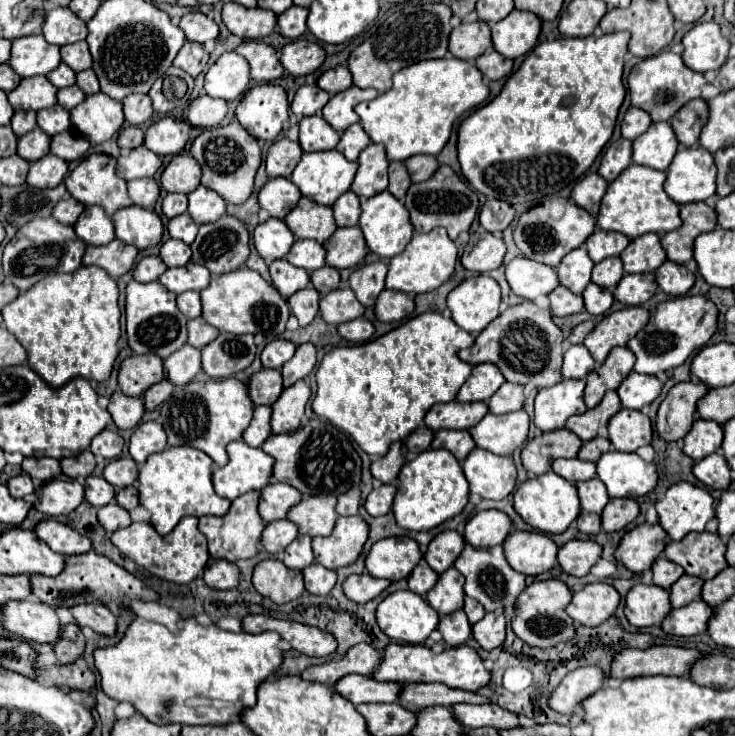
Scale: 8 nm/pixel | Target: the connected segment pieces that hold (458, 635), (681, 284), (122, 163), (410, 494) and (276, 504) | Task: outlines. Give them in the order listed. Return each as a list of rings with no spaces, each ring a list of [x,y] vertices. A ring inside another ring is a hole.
[[[456,610],[456,612],[452,612],[452,614],[440,618],[438,630],[440,630],[444,642],[454,648],[454,646],[464,644],[464,642],[470,638],[472,626],[470,626],[470,622],[468,622],[464,610]]]
[[[666,260],[658,270],[656,270],[656,282],[658,286],[672,296],[684,296],[692,284],[694,284],[694,274],[676,262]]]
[[[138,146],[130,150],[128,154],[118,156],[118,176],[124,180],[134,180],[134,178],[146,178],[154,176],[154,172],[162,166],[162,156],[154,154],[152,150]]]
[[[424,450],[412,462],[406,462],[398,474],[398,492],[392,512],[396,524],[404,530],[432,530],[448,518],[462,512],[468,502],[468,482],[458,460],[448,450]]]
[[[268,484],[268,488],[264,488],[260,492],[260,502],[258,502],[258,512],[262,516],[262,520],[274,522],[280,518],[286,518],[286,512],[290,506],[298,504],[302,500],[300,492],[296,492],[296,488],[288,486],[288,484]]]

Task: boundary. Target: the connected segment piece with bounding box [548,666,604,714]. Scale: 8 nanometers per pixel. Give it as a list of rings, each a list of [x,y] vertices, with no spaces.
[[[598,666],[576,668],[560,682],[556,692],[550,696],[550,708],[562,714],[574,714],[576,708],[592,696],[596,690],[602,688],[604,672]]]

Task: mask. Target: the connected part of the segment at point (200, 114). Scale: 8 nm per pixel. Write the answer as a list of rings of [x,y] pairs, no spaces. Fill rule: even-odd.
[[[200,94],[182,112],[182,118],[190,126],[196,126],[196,128],[212,128],[212,126],[218,126],[224,120],[226,112],[228,112],[226,100],[210,98],[208,94]]]

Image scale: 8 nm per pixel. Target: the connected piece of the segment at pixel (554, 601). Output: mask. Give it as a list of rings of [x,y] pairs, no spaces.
[[[544,580],[544,582],[534,582],[526,586],[514,606],[512,624],[514,624],[516,636],[526,644],[538,646],[538,648],[550,648],[572,640],[574,622],[566,614],[566,606],[570,604],[570,598],[572,598],[572,592],[562,580]]]

